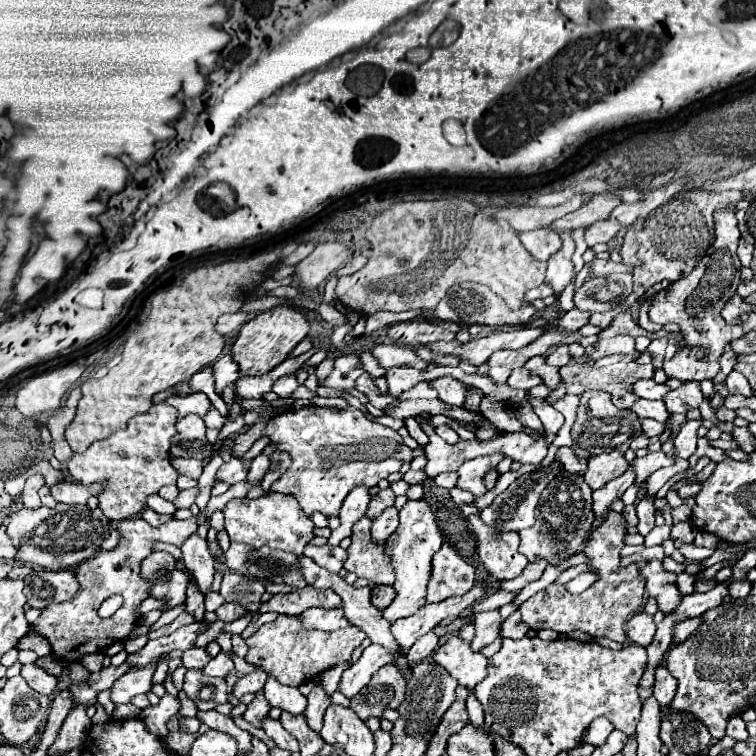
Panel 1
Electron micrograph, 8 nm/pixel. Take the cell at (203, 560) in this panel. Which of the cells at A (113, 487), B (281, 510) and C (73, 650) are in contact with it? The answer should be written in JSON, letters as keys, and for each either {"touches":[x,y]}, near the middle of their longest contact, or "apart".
{"A":"apart","B":"apart","C":{"touches":[187,538]}}

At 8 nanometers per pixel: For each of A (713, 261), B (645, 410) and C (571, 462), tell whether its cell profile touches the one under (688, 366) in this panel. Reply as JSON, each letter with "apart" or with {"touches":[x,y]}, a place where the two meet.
{"A":{"touches":[707,361]},"B":"apart","C":"apart"}

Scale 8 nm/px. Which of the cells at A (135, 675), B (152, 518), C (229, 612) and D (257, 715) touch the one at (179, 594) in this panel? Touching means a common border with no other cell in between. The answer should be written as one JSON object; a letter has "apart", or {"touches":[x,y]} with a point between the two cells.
{"A":"apart","B":"apart","C":"apart","D":"apart"}

